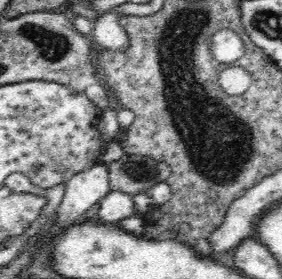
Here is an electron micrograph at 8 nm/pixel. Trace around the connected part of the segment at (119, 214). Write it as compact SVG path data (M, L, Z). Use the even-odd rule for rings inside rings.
M109 191L94 209L99 221L122 221L138 217L144 220L144 214L135 209L133 195L126 192Z

